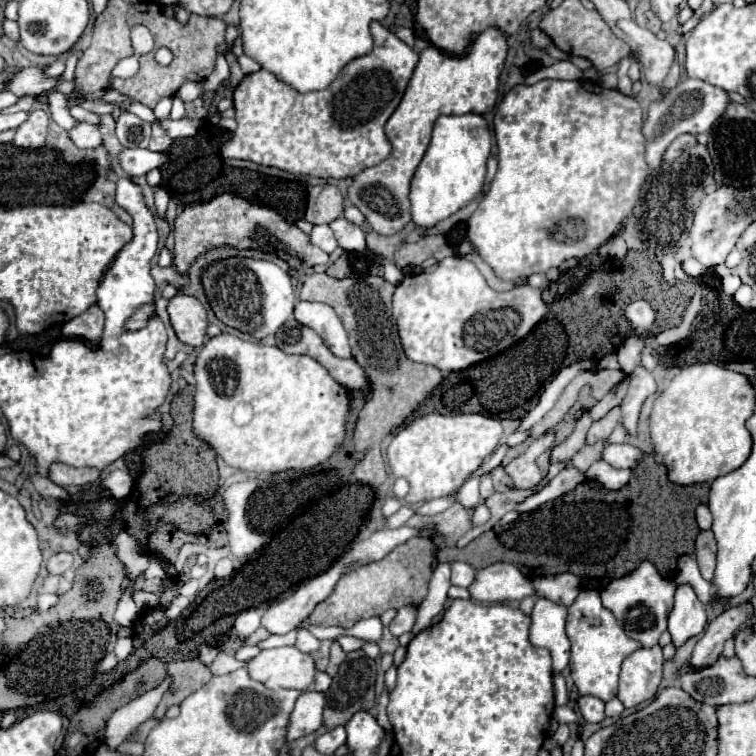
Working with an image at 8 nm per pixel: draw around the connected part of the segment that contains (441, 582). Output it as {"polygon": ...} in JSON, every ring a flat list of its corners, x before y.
{"polygon":[[439,563,429,581,429,593,423,599,423,603,417,607,417,623,413,627,413,633,421,633,423,629,427,629,431,625,431,619,443,611,443,603,451,587,449,577,451,577,451,565]]}

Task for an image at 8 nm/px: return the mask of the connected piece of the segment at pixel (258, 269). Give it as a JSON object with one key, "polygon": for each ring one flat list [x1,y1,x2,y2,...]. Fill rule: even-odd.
{"polygon":[[249,257,221,259,201,273,201,285,217,319,221,319,229,327,249,333,255,339,263,339,267,335,277,333,279,327,293,315,295,291,291,285,291,277,273,261,249,259]]}

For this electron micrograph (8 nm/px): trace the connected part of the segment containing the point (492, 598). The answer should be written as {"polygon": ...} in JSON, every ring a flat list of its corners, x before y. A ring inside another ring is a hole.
{"polygon":[[493,563,479,569,467,591,471,593,471,599,483,603,521,601,523,597,531,597,535,593,533,583,511,563]]}

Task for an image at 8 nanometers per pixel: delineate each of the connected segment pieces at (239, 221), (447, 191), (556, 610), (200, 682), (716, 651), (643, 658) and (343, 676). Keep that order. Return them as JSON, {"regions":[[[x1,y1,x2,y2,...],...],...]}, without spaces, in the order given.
{"regions":[[[231,193,219,195,219,197,215,197,207,203,195,203,195,205,185,207,177,215,173,235,175,235,173,265,181,275,187,273,189,265,193,263,193,259,199,253,203,253,211,247,223,245,223,243,235,245,239,249,249,247,249,249,271,251,295,269,305,269,305,267,313,267,313,265,329,265,331,263,327,253,323,253,319,247,315,247,301,229,297,229,295,225,281,219,273,209,251,205,249,201,245,201,241,197,235,197]],[[441,115,435,121,431,143,411,179,411,221,417,227,433,227,463,209,481,193,487,175,487,157,491,153,491,133,481,115]],[[547,599,535,601,531,613,531,643,549,649,553,655,553,673,561,673,569,663,569,639,565,635,567,607,555,605]],[[191,659,191,661,173,661,167,667,167,677,173,679,171,687,165,691,155,717,163,719,165,709,171,707,173,703,181,703,183,699,187,699,193,691,201,689,209,679,211,679,211,671,209,667,199,661,199,659]],[[751,603,739,605,739,607,729,607,723,615,719,615,717,619,713,619,707,625,705,635,697,641,691,659,689,659,689,667,693,669,705,669,707,665,715,665,715,661,719,659,719,655,723,653,723,643,733,637,737,633,737,629,753,615]],[[661,647,639,649,639,655,629,655,623,661,619,675,619,693,617,697,625,707,635,707,643,701,655,697,661,683,663,669,663,653]],[[363,651,347,653,345,661,339,665,337,675,333,677,333,683,327,691,327,703,323,711,323,725,327,729,335,729,339,725,345,725,353,713,357,711,369,711,375,703,375,659,367,657]]]}

